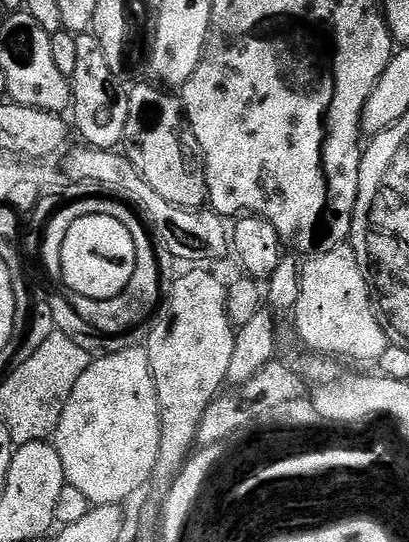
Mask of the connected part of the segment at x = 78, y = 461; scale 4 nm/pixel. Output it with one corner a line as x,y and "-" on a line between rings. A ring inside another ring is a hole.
145,346
126,347
123,351
114,351
91,362
84,377
76,381
76,389
72,389
68,405
64,405
52,442
60,453
60,461
64,461
67,484
80,489
93,506
125,504
129,495
136,494
145,483
147,486
151,482
160,453
160,413

